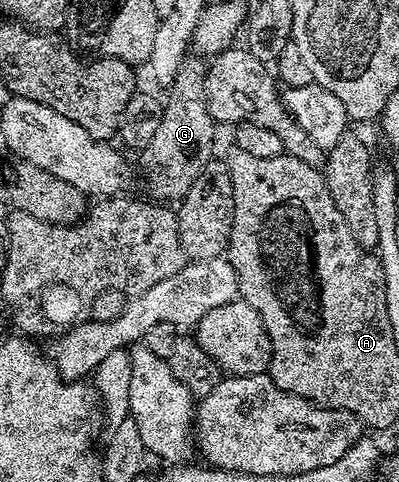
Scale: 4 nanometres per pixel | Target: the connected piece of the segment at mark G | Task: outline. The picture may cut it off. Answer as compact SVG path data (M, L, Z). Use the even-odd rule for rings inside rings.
M188 54L182 59L178 73L171 87L168 89L169 100L163 104L163 122L159 122L159 130L155 130L155 138L146 148L140 149L141 172L145 175L145 184L149 187L148 195L157 202L180 202L191 190L191 182L199 178L203 169L210 167L213 156L213 128L215 121L209 112L208 102L205 97L205 77L207 64L200 55Z

